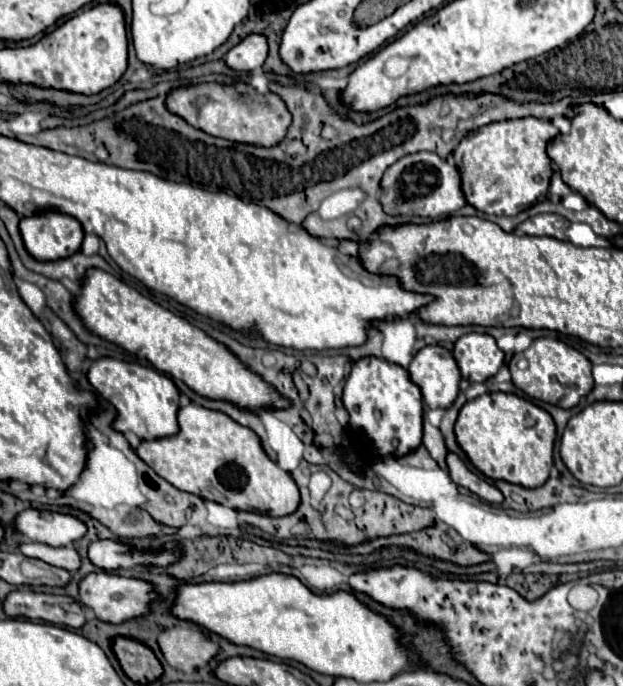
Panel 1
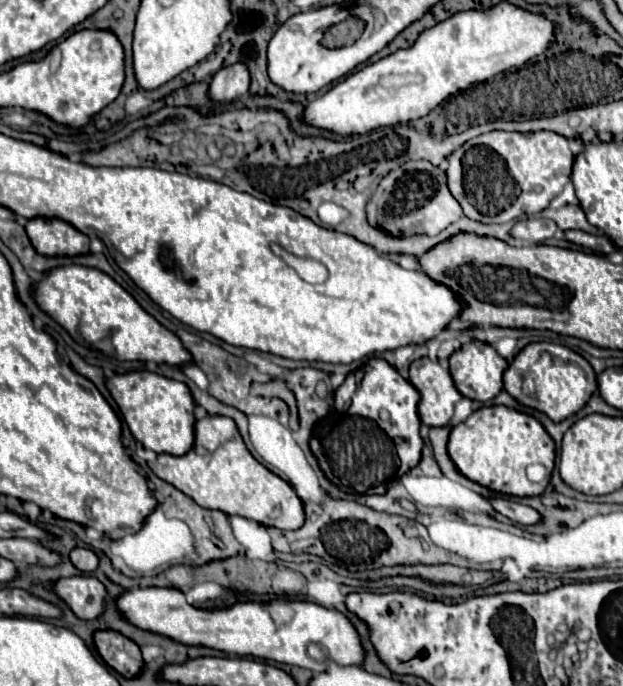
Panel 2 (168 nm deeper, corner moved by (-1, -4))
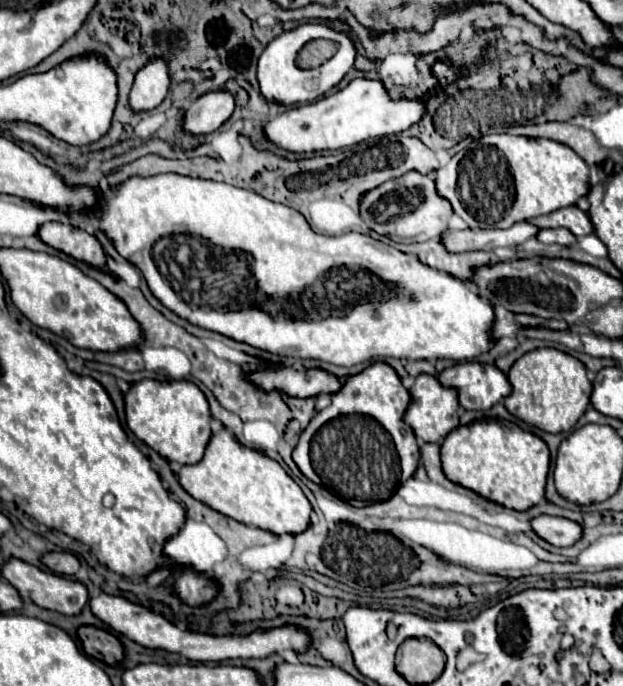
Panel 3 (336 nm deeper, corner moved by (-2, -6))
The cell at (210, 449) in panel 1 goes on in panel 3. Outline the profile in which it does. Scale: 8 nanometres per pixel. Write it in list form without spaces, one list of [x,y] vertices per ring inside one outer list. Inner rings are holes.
[[[229,429],[211,435],[205,455],[195,465],[183,465],[177,471],[181,487],[207,507],[271,533],[303,533],[309,525],[311,503],[285,469],[267,455],[243,447]]]

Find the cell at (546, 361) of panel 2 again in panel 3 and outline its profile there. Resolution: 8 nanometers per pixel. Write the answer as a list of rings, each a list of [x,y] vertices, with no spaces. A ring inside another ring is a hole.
[[[533,349],[525,353],[511,365],[507,377],[513,389],[505,397],[505,407],[525,423],[549,433],[569,431],[591,401],[591,381],[587,379],[585,365],[559,349]]]

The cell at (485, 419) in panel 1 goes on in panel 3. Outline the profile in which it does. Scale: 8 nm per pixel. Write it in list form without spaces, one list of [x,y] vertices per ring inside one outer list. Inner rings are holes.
[[[485,419],[451,431],[441,445],[441,463],[451,481],[473,489],[489,501],[525,511],[545,497],[551,455],[547,443],[539,435],[509,421]]]

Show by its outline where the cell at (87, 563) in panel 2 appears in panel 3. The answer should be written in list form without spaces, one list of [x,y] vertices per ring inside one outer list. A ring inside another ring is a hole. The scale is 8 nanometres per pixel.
[[[53,551],[53,553],[47,553],[43,557],[43,563],[59,573],[59,575],[75,575],[81,567],[81,561],[73,555],[73,553],[67,553],[67,551]]]

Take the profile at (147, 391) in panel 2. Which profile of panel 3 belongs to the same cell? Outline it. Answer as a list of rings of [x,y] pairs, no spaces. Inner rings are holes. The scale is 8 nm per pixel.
[[[143,379],[133,383],[125,393],[127,427],[153,451],[179,465],[197,463],[203,457],[211,437],[209,405],[203,391],[191,381],[155,381]]]

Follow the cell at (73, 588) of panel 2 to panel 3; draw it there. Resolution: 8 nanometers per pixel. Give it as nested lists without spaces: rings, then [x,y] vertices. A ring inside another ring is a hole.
[[[9,559],[3,565],[3,577],[19,591],[19,595],[23,599],[27,599],[27,595],[29,595],[29,599],[33,603],[37,603],[39,607],[59,611],[63,615],[79,615],[83,611],[83,607],[89,603],[89,591],[87,591],[87,587],[83,583],[79,583],[75,579],[55,575],[51,571],[43,571],[43,569],[35,567],[35,565],[29,565],[29,563],[19,561],[19,559]]]

